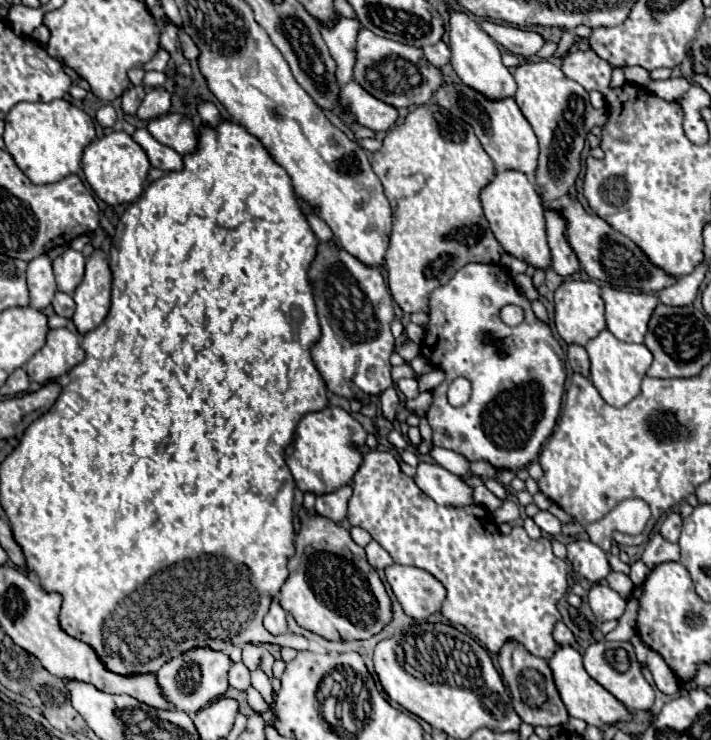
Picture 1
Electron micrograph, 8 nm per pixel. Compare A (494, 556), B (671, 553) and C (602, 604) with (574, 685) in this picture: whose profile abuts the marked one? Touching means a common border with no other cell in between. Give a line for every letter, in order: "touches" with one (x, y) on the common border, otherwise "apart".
A: touches (554, 652)
B: apart
C: apart

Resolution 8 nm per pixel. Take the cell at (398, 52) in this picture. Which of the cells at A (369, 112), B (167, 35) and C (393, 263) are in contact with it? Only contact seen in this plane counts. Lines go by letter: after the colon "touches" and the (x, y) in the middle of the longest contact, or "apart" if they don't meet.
A: touches (373, 94)
B: apart
C: touches (425, 103)

